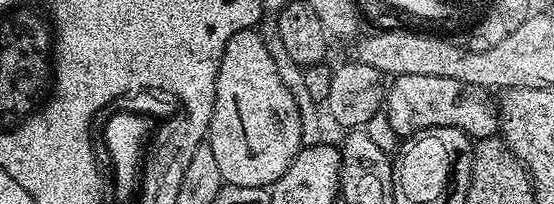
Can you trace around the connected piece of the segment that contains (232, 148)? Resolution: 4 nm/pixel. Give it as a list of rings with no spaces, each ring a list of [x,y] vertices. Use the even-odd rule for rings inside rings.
[[[240,28],[237,34],[233,34],[217,61],[215,105],[213,114],[209,117],[210,126],[209,143],[214,156],[217,157],[217,166],[221,169],[224,181],[233,186],[271,188],[285,174],[286,168],[304,147],[297,102],[281,82],[273,64],[273,57],[269,55],[269,50],[265,50],[262,35],[255,28]]]

